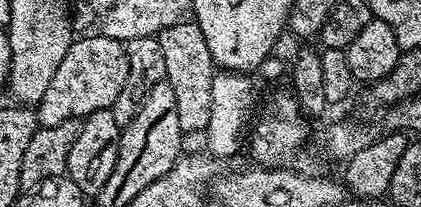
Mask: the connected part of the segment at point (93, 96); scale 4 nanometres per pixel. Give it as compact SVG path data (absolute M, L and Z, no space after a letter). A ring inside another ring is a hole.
M101 34L75 39L52 76L48 90L36 104L39 125L60 126L60 122L82 120L96 110L113 109L127 78L128 54L123 41Z

